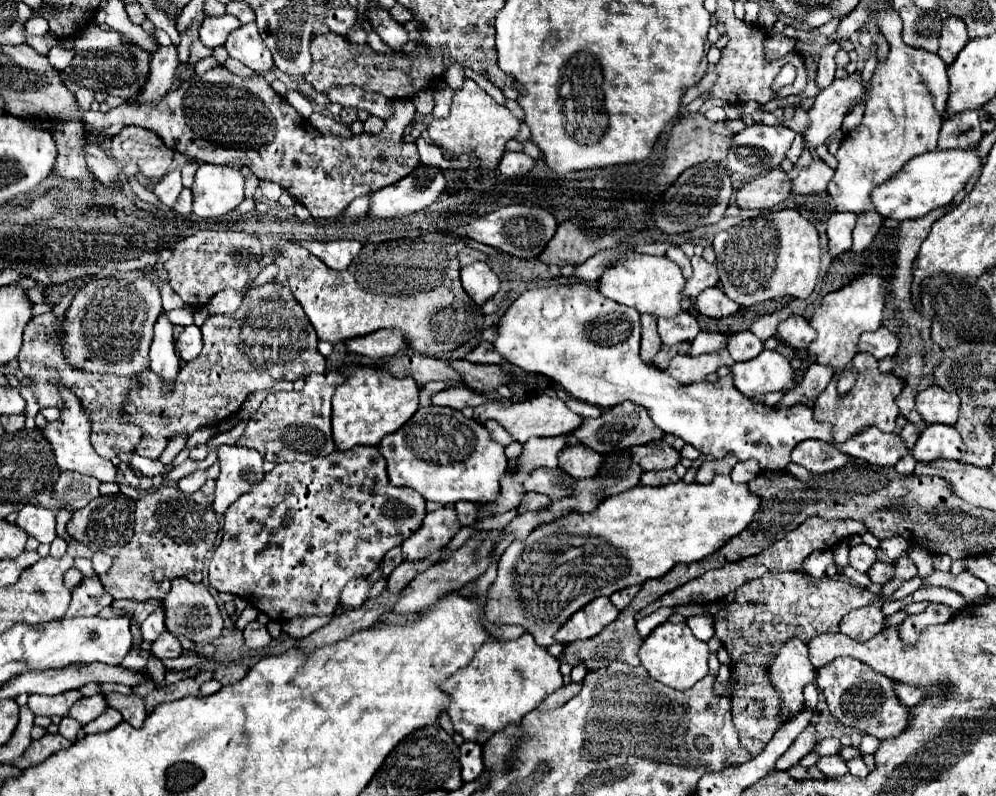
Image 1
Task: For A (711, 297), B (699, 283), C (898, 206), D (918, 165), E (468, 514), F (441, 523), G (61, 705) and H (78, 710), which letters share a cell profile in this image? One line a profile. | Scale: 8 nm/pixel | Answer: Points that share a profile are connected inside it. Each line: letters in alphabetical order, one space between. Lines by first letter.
A
B
C D
E
F
G
H

